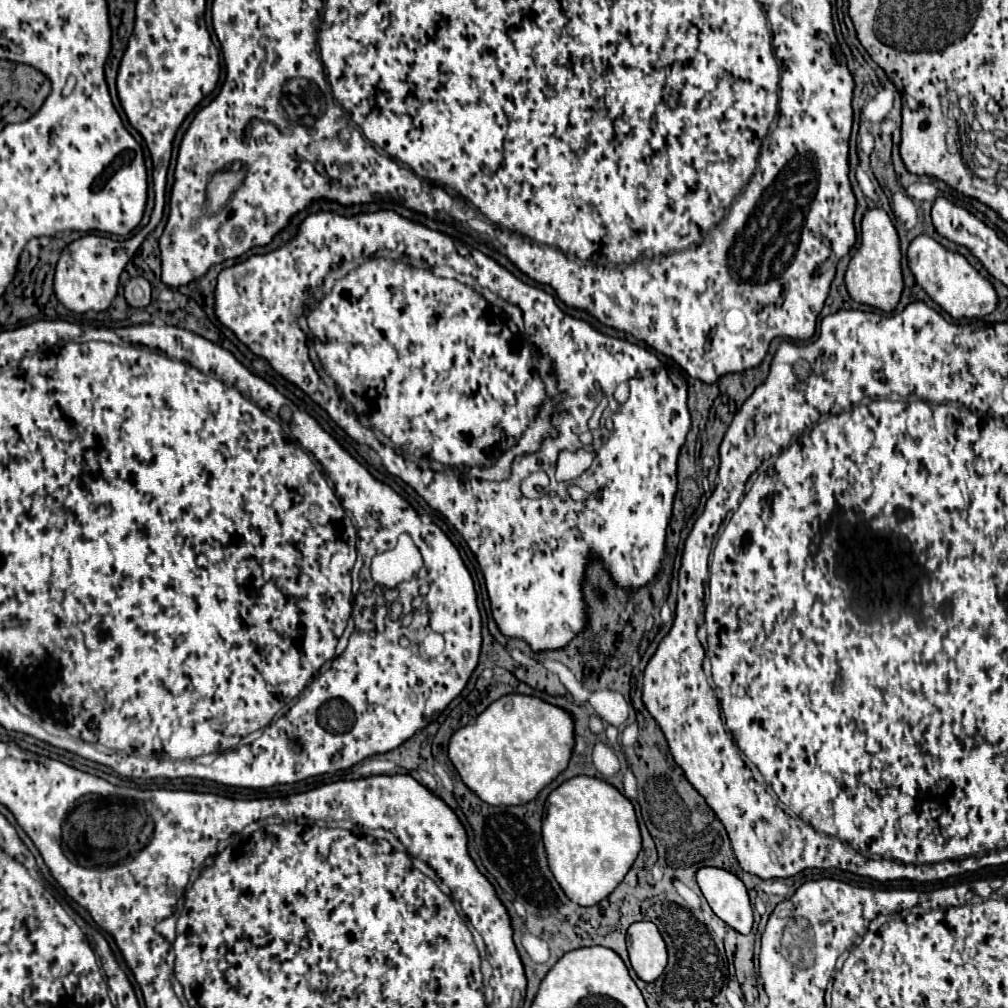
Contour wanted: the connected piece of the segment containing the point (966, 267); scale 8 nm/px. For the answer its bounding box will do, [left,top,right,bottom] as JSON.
[907,235,997,319]

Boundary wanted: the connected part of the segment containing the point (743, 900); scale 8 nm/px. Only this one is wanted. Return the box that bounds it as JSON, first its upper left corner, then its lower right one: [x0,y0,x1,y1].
[697,867,753,935]

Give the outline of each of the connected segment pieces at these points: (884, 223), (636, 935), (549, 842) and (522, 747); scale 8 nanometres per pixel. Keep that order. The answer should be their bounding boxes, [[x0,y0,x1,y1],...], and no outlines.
[[845,207,903,313],[627,921,667,983],[543,777,641,907],[447,695,573,807]]

